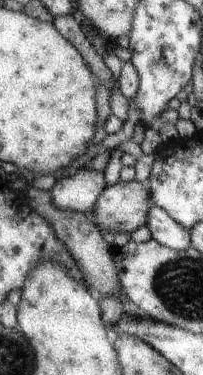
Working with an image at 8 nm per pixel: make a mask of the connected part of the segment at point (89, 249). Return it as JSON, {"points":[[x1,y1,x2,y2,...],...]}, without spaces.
{"points":[[29,187,25,191,29,205,32,210,48,219,51,222,52,228,55,230,56,236,60,242,68,249,68,252,75,258,79,264,82,274,84,275,84,282,90,291,99,296,106,294,120,294,121,284,119,276,117,275,117,268,113,261,114,249,104,241,101,230,96,222,90,216,80,211,71,211,57,207,52,200,51,192,49,190]]}

